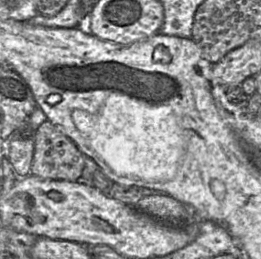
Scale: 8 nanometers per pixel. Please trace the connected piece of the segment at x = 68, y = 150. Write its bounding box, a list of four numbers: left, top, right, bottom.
[31,120,84,180]

